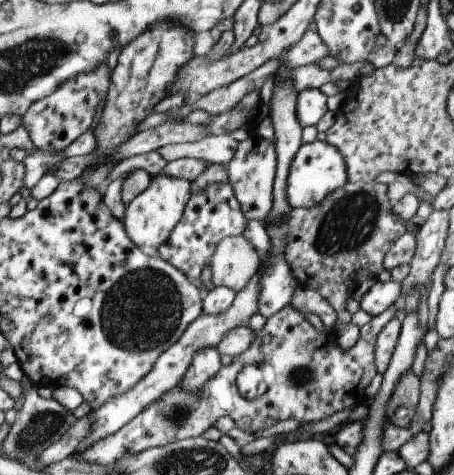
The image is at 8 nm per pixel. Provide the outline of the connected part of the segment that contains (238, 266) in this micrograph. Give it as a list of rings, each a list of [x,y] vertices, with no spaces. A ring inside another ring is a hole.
[[[238,234],[218,243],[210,265],[214,287],[230,286],[234,292],[240,292],[258,273],[261,260],[248,238]]]

